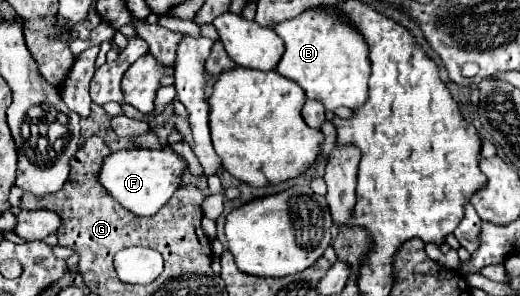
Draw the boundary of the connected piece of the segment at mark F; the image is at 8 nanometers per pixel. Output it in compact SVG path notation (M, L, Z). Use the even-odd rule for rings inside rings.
M126 149L112 153L106 157L100 169L100 183L108 189L108 193L118 199L126 209L136 215L154 215L162 205L170 201L174 191L182 183L182 173L186 169L186 161L178 157L172 149Z

